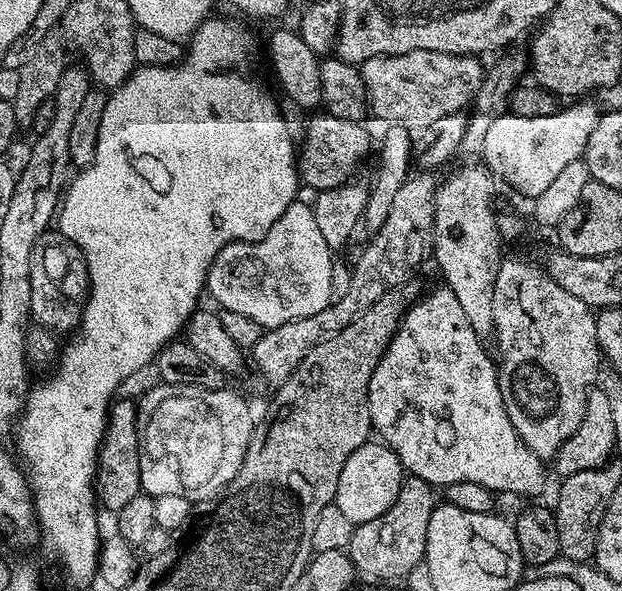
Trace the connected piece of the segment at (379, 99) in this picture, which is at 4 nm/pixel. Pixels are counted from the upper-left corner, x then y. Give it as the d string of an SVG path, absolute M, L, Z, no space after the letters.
M412 51L406 55L380 55L371 57L360 64L361 79L365 83L367 107L381 119L390 124L401 124L410 129L420 129L431 125L438 117L447 117L447 113L468 108L472 104L483 78L482 60L475 55L452 55L434 51Z

